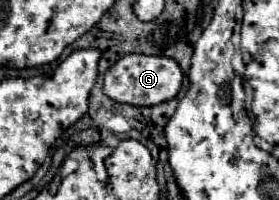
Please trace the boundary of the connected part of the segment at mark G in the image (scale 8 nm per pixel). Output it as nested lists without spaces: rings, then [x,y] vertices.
[[[126,54],[104,74],[104,92],[116,102],[132,106],[154,106],[172,100],[182,86],[180,66],[166,56],[146,56],[146,54]]]

